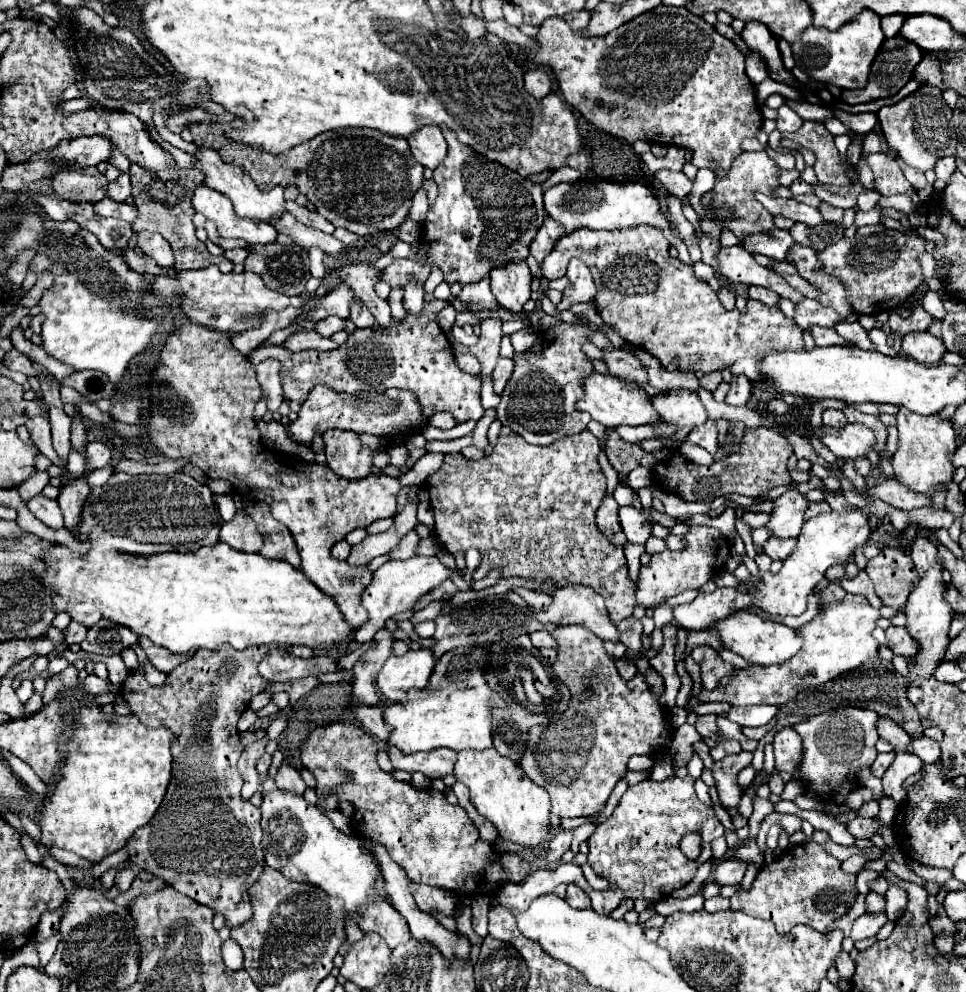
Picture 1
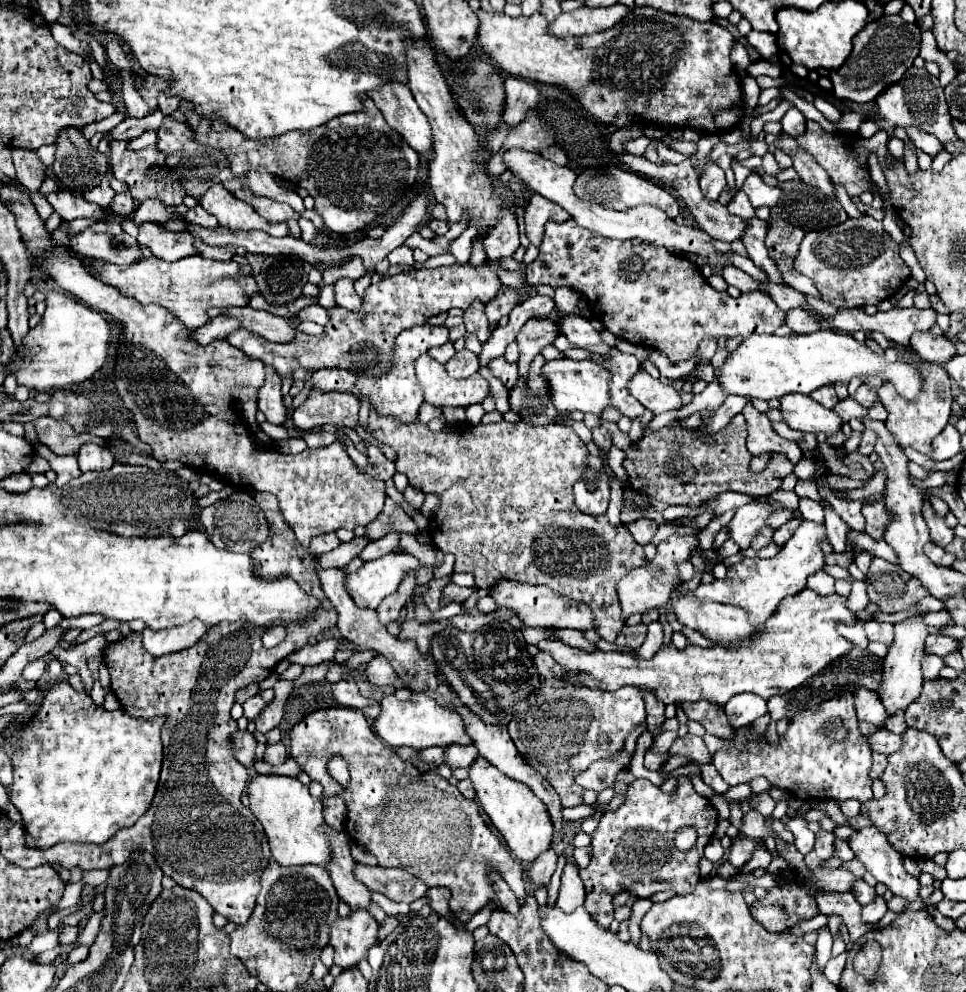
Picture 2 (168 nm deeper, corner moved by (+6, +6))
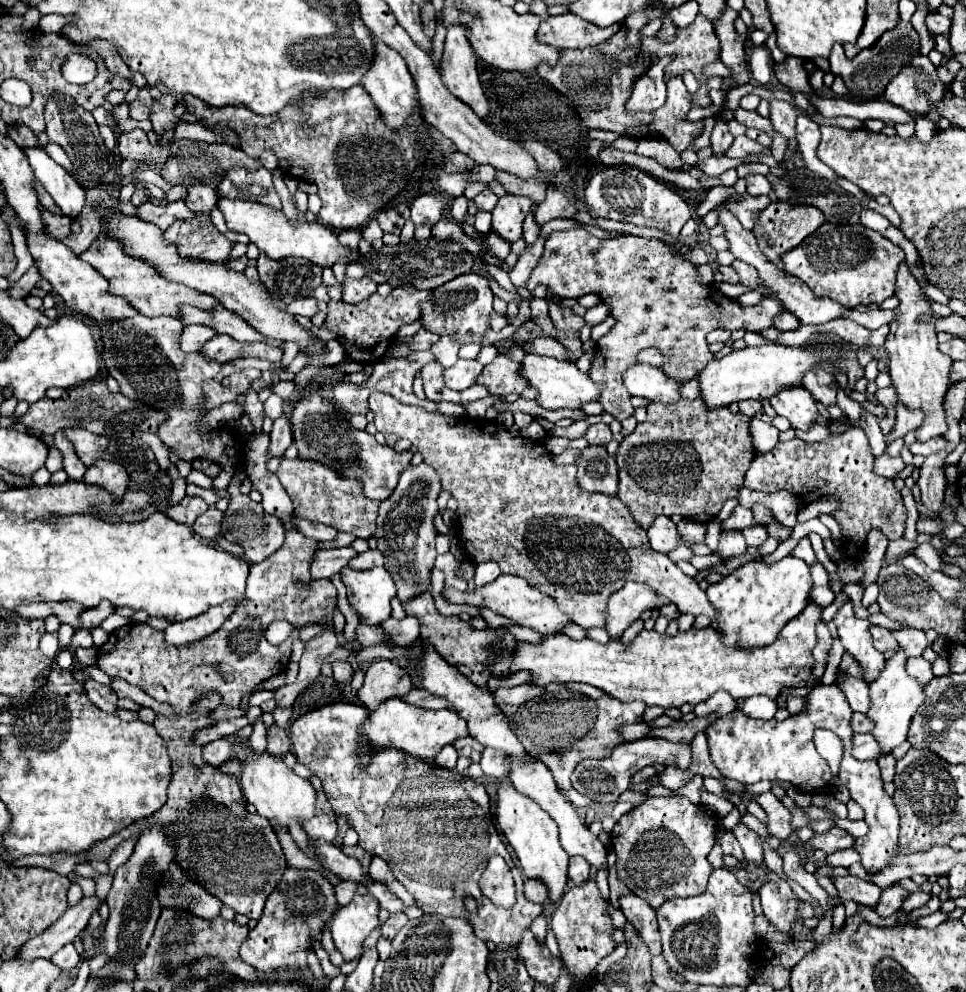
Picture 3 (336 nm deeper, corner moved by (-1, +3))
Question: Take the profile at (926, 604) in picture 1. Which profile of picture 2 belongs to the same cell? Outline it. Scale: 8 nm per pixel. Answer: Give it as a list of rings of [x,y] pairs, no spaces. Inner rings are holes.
[[[914,613],[908,619],[902,619],[894,625],[896,637],[894,645],[890,645],[888,655],[884,657],[884,673],[882,673],[882,683],[878,689],[878,697],[884,703],[888,715],[892,715],[898,709],[906,709],[914,697],[918,697],[924,677],[922,677],[922,661],[926,657],[924,653],[924,639],[928,637],[928,625],[924,623],[926,613]]]

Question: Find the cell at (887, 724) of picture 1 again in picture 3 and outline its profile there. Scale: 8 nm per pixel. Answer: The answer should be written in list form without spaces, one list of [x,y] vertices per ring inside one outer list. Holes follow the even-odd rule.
[[[837,674],[837,686],[847,696],[851,710],[865,714],[869,710],[869,686],[861,678]]]

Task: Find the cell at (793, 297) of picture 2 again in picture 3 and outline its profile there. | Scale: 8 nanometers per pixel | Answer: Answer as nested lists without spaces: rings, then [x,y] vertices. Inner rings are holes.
[[[735,260],[731,266],[733,266],[735,272],[739,274],[739,282],[741,282],[741,284],[749,286],[751,290],[761,292],[763,296],[769,296],[769,292],[767,292],[765,288],[761,288],[761,284],[759,284],[759,276],[757,276],[757,270],[755,270],[753,266],[749,266],[749,264],[741,262],[741,260]]]

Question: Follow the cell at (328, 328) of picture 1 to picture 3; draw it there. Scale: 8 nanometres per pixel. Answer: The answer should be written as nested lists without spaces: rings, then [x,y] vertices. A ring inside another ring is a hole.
[[[305,298],[305,300],[297,300],[297,302],[291,302],[287,306],[287,312],[295,314],[295,316],[313,316],[317,312],[317,300],[315,298]]]

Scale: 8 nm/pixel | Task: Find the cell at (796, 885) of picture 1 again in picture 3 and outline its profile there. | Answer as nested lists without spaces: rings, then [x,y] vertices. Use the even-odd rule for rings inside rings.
[[[833,828],[825,834],[813,836],[809,843],[813,844],[813,848],[821,848],[825,854],[831,854],[831,852],[837,852],[841,848],[851,848],[855,844],[855,838],[841,828]]]

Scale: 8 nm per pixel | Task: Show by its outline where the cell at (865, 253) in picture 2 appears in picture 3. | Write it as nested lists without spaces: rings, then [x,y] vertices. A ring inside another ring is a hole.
[[[825,222],[811,236],[807,236],[799,246],[785,252],[781,260],[783,260],[785,272],[803,280],[817,296],[827,296],[845,308],[855,308],[859,304],[881,304],[883,300],[895,294],[897,268],[905,260],[905,254],[897,244],[893,244],[891,240],[887,240],[875,230],[863,228],[863,224],[853,224],[853,226],[841,224],[839,226],[839,224]]]

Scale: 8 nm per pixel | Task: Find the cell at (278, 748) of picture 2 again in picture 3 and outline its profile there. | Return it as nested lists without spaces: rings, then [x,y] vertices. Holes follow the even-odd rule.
[[[273,724],[269,730],[267,730],[267,750],[273,754],[273,756],[279,756],[283,752],[287,752],[291,746],[291,740],[289,740],[289,734],[287,730],[279,728],[277,724]]]

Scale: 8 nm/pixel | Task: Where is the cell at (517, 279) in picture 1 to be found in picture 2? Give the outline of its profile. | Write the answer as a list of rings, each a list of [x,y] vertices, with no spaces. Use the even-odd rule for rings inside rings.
[[[502,209],[498,225],[490,231],[490,237],[486,237],[484,241],[484,251],[488,257],[490,269],[498,273],[498,269],[502,269],[500,261],[504,257],[512,257],[518,247],[520,247],[520,241],[518,241],[516,217],[510,211]]]

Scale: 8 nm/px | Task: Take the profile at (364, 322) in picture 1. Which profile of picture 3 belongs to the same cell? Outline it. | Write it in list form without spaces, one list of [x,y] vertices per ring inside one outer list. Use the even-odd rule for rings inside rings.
[[[359,278],[359,280],[345,280],[343,282],[343,300],[351,304],[359,304],[361,298],[373,294],[377,290],[377,284],[371,282],[369,278]]]

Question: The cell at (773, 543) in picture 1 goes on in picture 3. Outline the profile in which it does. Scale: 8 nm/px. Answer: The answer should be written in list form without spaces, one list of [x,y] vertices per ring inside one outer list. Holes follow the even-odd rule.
[[[751,526],[743,530],[743,536],[747,540],[747,546],[761,546],[767,540],[767,526]]]

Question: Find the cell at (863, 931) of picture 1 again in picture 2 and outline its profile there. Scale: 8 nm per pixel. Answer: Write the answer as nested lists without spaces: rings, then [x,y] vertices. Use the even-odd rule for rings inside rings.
[[[876,897],[872,903],[868,903],[868,905],[862,907],[862,911],[860,911],[860,915],[862,915],[862,923],[874,925],[874,923],[878,923],[878,921],[884,917],[886,911],[888,911],[886,901],[884,901],[882,897]]]

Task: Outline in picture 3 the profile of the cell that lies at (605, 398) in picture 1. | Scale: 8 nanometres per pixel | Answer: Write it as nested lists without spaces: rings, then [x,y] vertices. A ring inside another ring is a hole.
[[[527,354],[525,360],[521,362],[521,376],[527,380],[529,386],[533,386],[537,390],[537,398],[535,400],[545,410],[579,408],[585,402],[597,400],[597,396],[601,394],[601,386],[593,384],[589,374],[583,374],[583,372],[579,372],[579,368],[575,364],[569,364],[569,362],[557,360],[557,358]]]

